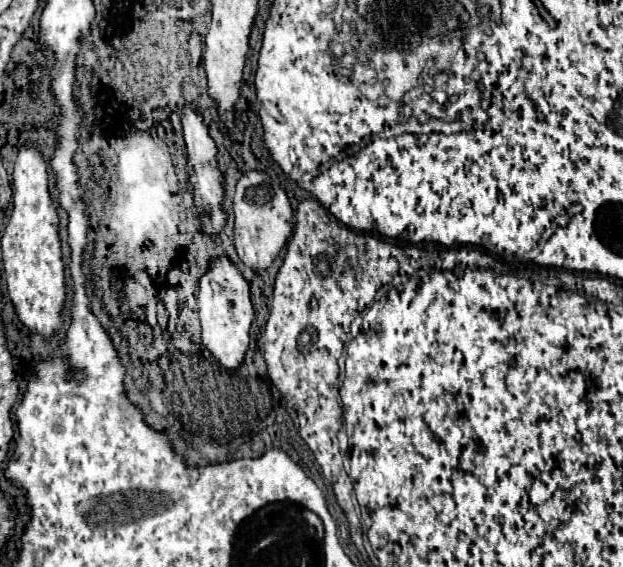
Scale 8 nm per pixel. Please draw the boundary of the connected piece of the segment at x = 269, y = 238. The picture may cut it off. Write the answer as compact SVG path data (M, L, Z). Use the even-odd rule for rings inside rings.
M249 170L237 182L233 210L235 210L233 236L239 260L253 270L269 268L293 232L293 208L287 200L287 194L283 192L283 188L273 188L271 178L265 172Z

